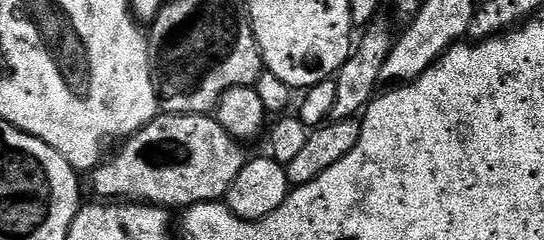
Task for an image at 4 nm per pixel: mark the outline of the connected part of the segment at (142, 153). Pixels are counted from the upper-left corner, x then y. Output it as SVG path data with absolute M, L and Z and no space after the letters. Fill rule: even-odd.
M160 114L150 120L140 132L126 141L127 144L115 157L104 159L99 167L90 173L91 188L96 197L107 202L138 202L153 204L168 210L186 210L192 204L210 204L226 197L237 174L241 174L245 163L244 145L234 140L220 126L214 115L177 116Z

